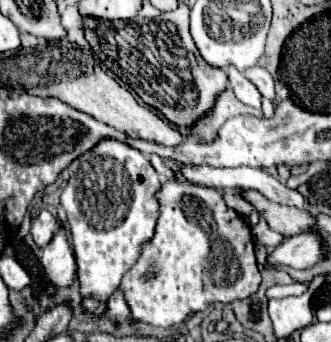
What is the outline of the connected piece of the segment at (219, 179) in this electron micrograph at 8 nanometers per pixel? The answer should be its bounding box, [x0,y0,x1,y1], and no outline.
[180,166,304,206]

